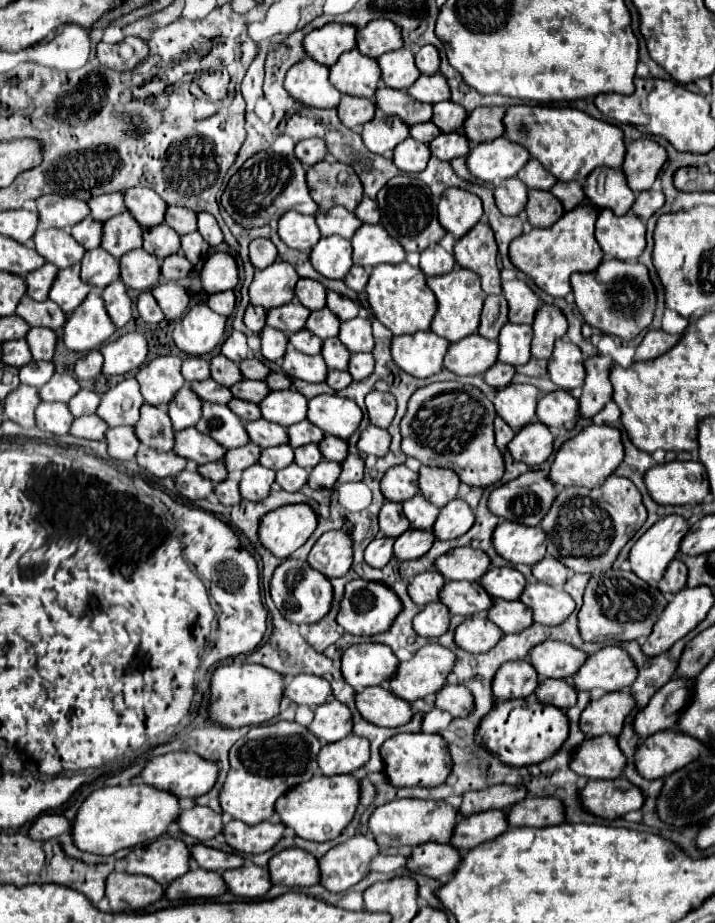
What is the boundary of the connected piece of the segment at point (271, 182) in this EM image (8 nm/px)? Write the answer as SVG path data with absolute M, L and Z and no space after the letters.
M273 150L257 152L231 176L221 196L221 204L227 214L243 228L265 226L271 218L279 218L287 210L295 210L299 214L317 212L317 204L309 194L305 182L305 168L301 166L301 162L295 156L283 156Z

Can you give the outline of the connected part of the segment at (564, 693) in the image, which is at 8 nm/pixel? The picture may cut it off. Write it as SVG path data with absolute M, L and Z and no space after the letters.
M539 680L539 686L533 692L539 702L545 702L547 706L559 706L561 710L567 710L575 706L577 692L571 688L571 684L563 680Z

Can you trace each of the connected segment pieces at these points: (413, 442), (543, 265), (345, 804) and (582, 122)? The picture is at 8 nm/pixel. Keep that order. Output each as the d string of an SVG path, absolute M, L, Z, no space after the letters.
M435 382L419 388L407 404L407 412L401 420L401 450L407 456L423 462L447 462L427 464L453 470L467 486L491 486L501 480L505 462L495 446L493 434L495 408L491 400L475 386L461 382Z
M579 204L577 208L565 212L553 226L533 228L527 234L521 234L509 246L509 260L515 268L525 272L537 288L555 298L565 298L571 290L569 276L573 272L593 272L603 260L603 250L593 236L597 212L599 210L591 204Z
M351 774L327 778L327 776L315 776L283 794L279 802L275 802L275 814L281 818L281 822L295 830L295 834L303 840L311 842L327 842L337 838L343 828L351 822L355 808L359 802L359 780Z
M509 106L503 116L503 136L521 144L531 158L539 160L557 180L585 182L587 174L597 166L619 168L625 158L623 132L607 122L595 120L575 108L549 108L549 106Z

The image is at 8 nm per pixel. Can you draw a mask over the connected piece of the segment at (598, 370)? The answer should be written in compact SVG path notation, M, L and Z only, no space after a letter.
M591 356L585 360L587 378L583 384L583 394L579 398L581 418L593 418L611 400L609 366L611 366L609 356Z

